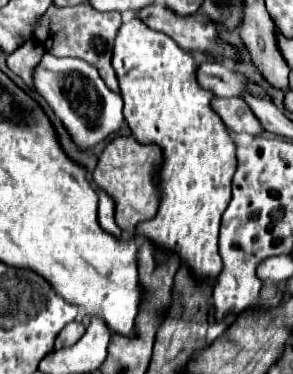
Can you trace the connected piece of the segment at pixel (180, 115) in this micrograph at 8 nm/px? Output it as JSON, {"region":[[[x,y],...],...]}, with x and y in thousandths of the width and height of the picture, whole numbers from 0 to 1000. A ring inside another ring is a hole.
{"region":[[[471,43],[410,70],[382,176],[423,262],[423,316],[451,358],[485,385],[539,385],[560,412],[539,460],[560,513],[539,572],[478,599],[464,631],[512,631],[553,663],[601,668],[676,743],[737,743],[758,722],[744,610],[765,556],[785,545],[812,428],[778,342],[724,294],[730,251],[676,225],[669,155],[560,86],[498,70]]]}

